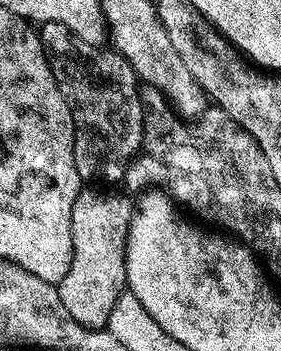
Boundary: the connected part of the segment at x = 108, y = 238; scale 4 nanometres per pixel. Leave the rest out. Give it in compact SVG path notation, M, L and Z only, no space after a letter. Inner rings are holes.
M88 188L81 189L79 196L75 198L74 209L71 212L71 244L74 247L73 252L71 252L71 262L70 269L66 272L66 276L63 277L60 283L57 285L57 290L59 292L61 309L64 310L66 314L71 316L75 322L82 324L88 329L103 329L107 327L110 313L113 311L114 304L120 298L121 294L125 291L126 280L125 280L125 258L124 258L124 244L127 241L129 220L131 220L134 213L134 204L124 196L112 196L110 194L102 194L94 190L88 190Z

